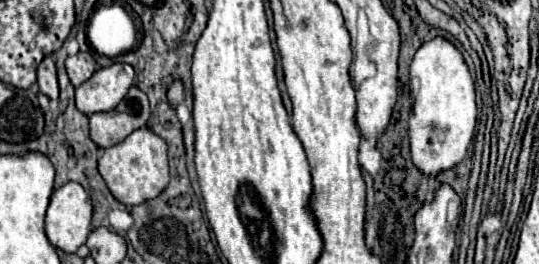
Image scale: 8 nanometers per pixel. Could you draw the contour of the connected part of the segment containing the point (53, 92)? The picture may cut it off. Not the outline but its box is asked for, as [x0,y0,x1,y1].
[37,56,59,100]

